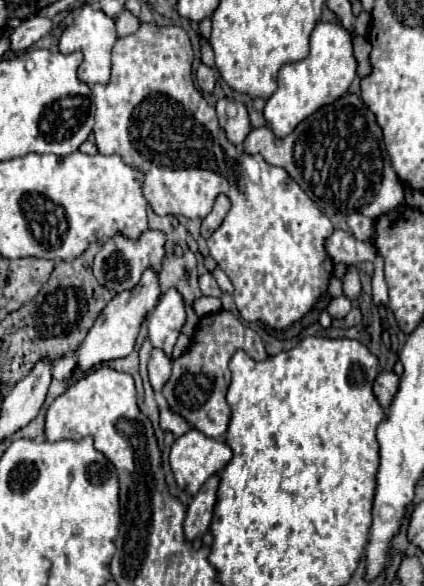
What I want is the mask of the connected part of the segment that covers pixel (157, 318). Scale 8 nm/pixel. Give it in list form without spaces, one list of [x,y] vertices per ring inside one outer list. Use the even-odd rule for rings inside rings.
[[[168,289],[150,317],[148,337],[152,341],[152,347],[160,347],[170,355],[184,323],[186,323],[186,311],[182,295],[176,289]]]

